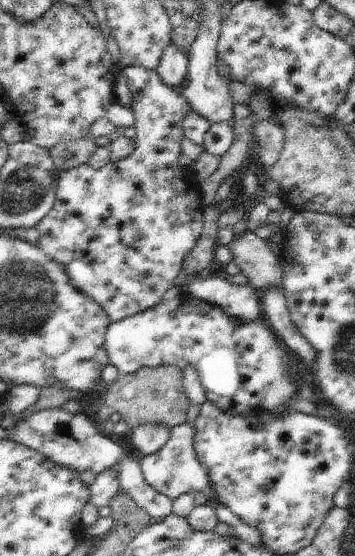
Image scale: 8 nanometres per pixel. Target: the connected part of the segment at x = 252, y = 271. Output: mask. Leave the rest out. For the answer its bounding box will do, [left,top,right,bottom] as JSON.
[227,230,281,292]

